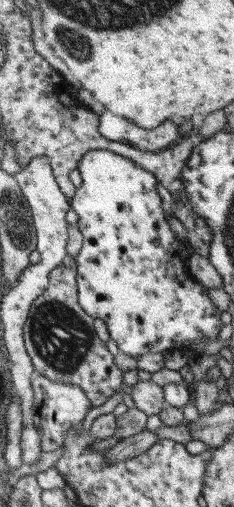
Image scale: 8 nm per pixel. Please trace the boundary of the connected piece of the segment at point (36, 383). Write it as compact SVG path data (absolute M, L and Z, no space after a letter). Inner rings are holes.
M37 376L31 383L32 388L32 425L40 434L42 451L58 450L63 445L64 430L81 424L88 412L89 401L77 385L71 383L56 383Z

